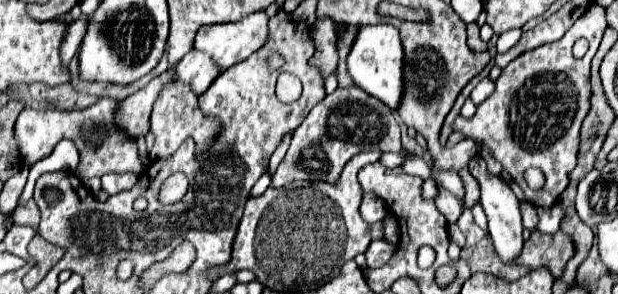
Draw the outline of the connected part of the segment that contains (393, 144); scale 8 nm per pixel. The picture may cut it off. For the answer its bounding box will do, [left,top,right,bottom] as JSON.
[271,86,401,188]

